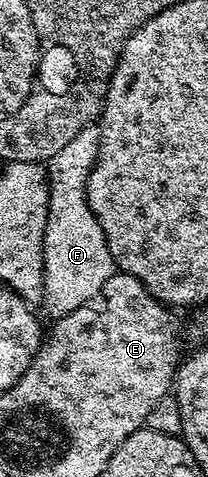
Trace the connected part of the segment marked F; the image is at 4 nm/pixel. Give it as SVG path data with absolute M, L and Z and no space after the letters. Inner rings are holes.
M94 124L85 126L71 140L71 144L63 147L54 158L50 158L47 169L51 175L49 181L49 219L43 236L43 252L45 253L45 289L43 291L43 303L45 310L50 314L50 319L56 320L75 312L87 300L91 300L107 284L107 280L115 273L114 254L110 250L109 236L101 226L101 221L93 214L89 206L89 197L86 190L89 177L93 172L93 166L97 163L97 157L101 152L101 127Z

